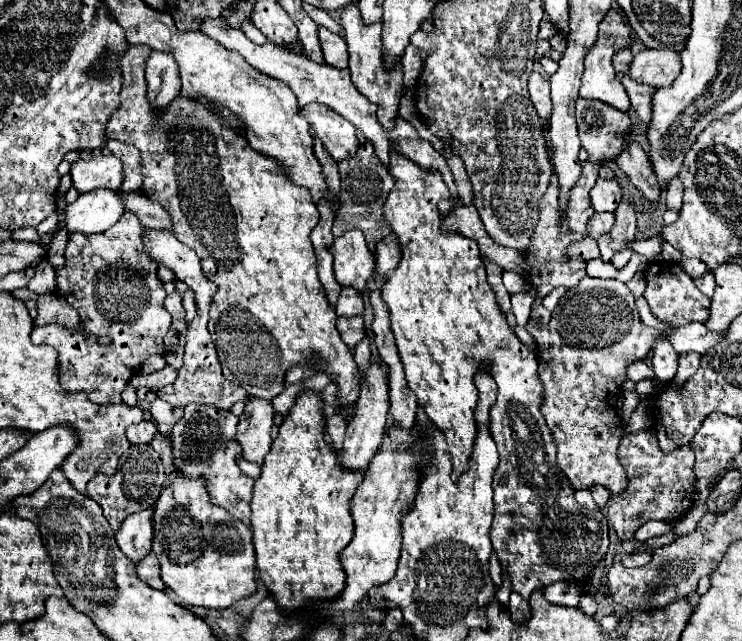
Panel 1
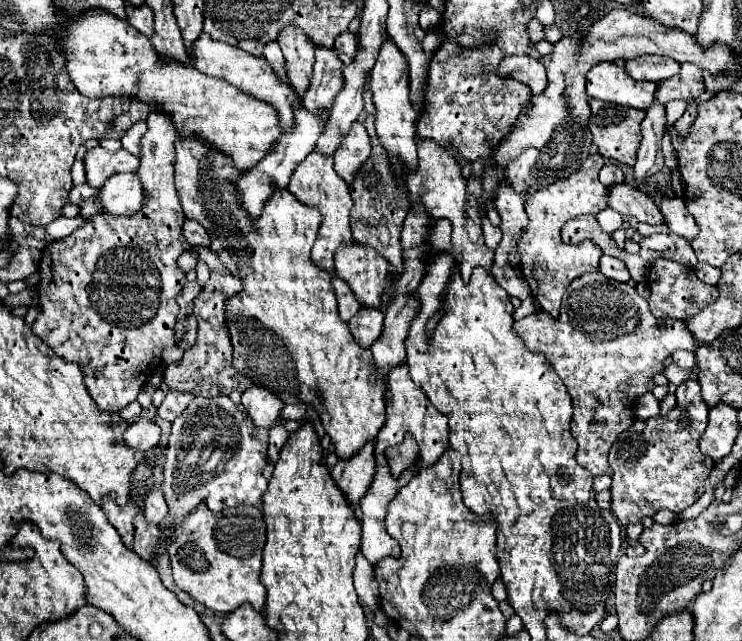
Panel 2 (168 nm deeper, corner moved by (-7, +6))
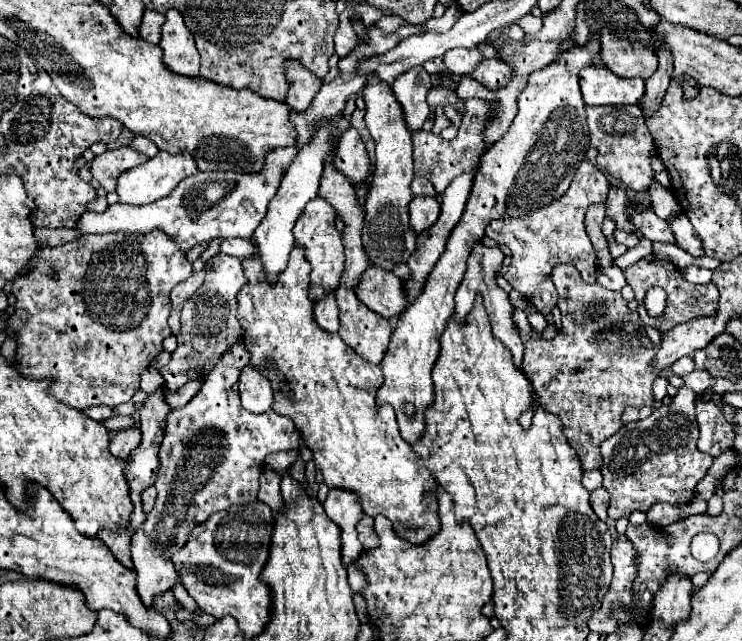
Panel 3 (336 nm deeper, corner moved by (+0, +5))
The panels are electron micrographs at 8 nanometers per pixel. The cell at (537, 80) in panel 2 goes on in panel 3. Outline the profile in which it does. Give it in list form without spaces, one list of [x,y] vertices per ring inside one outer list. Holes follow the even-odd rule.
[[[482,59],[474,67],[474,71],[468,73],[468,77],[482,83],[486,89],[498,89],[498,87],[504,87],[504,83],[508,83],[508,79],[512,79],[512,71],[500,59]]]

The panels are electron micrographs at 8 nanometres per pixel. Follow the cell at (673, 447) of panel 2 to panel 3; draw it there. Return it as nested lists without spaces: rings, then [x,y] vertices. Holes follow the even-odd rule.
[[[680,387],[670,403],[654,411],[654,417],[626,423],[612,439],[602,443],[604,465],[600,471],[604,475],[604,489],[610,493],[610,519],[628,517],[632,511],[648,511],[658,501],[684,505],[694,499],[698,481],[714,461],[696,449],[698,423],[694,405],[696,393]]]

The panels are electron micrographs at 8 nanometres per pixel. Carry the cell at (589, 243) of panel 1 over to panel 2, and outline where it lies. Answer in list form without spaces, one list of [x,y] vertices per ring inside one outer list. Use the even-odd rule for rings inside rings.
[[[583,216],[583,218],[575,218],[571,222],[567,222],[561,230],[561,236],[565,242],[583,242],[583,240],[591,240],[595,242],[603,254],[609,254],[609,256],[615,256],[615,258],[621,258],[623,262],[629,264],[631,256],[623,250],[617,248],[615,240],[605,234],[603,230],[599,230],[599,224],[595,222],[595,216]]]

